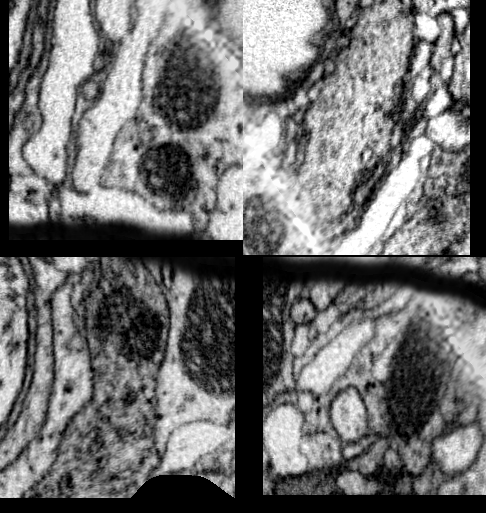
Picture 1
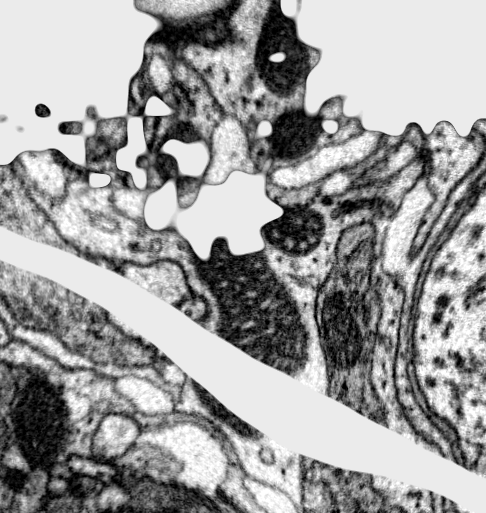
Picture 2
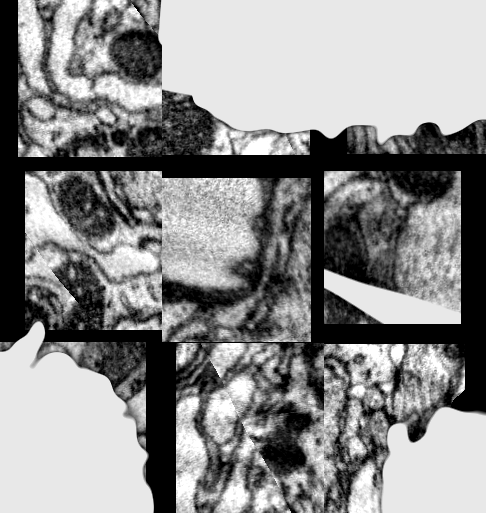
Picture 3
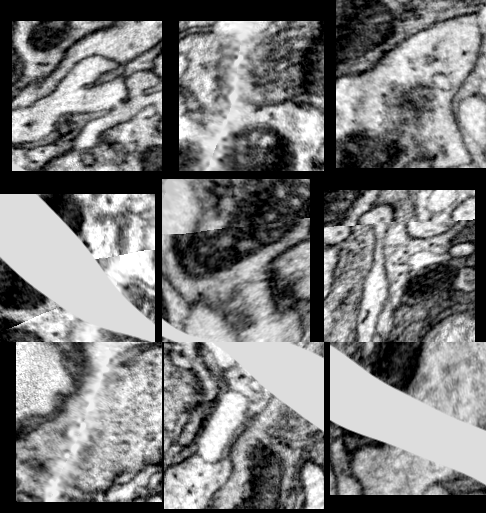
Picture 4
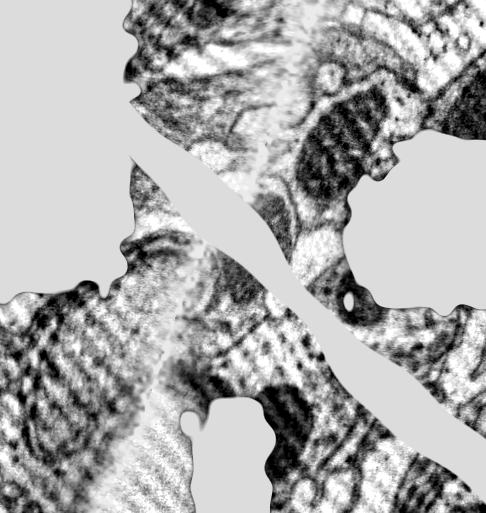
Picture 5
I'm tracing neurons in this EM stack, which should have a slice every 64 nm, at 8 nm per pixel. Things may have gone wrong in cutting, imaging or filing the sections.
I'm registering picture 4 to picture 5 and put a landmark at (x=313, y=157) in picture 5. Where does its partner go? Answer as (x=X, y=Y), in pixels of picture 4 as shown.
(x=213, y=257)

